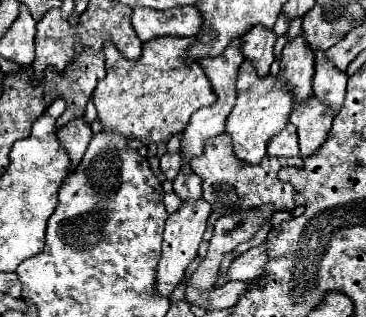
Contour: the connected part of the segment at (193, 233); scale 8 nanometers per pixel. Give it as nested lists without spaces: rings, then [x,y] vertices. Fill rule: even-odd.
[[[199,198],[199,200],[181,202],[179,210],[169,214],[165,232],[163,232],[163,254],[161,254],[161,262],[157,268],[157,292],[161,296],[169,296],[175,290],[175,286],[181,282],[181,278],[185,274],[185,268],[197,256],[197,248],[203,240],[203,232],[207,228],[207,218],[211,212],[213,212],[211,204],[203,198]]]

